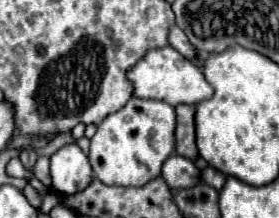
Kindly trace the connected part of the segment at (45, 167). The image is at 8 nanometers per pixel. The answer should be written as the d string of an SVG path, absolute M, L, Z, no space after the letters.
M39 156L37 164L33 168L35 178L39 178L45 186L51 186L51 174L49 174L49 156Z

